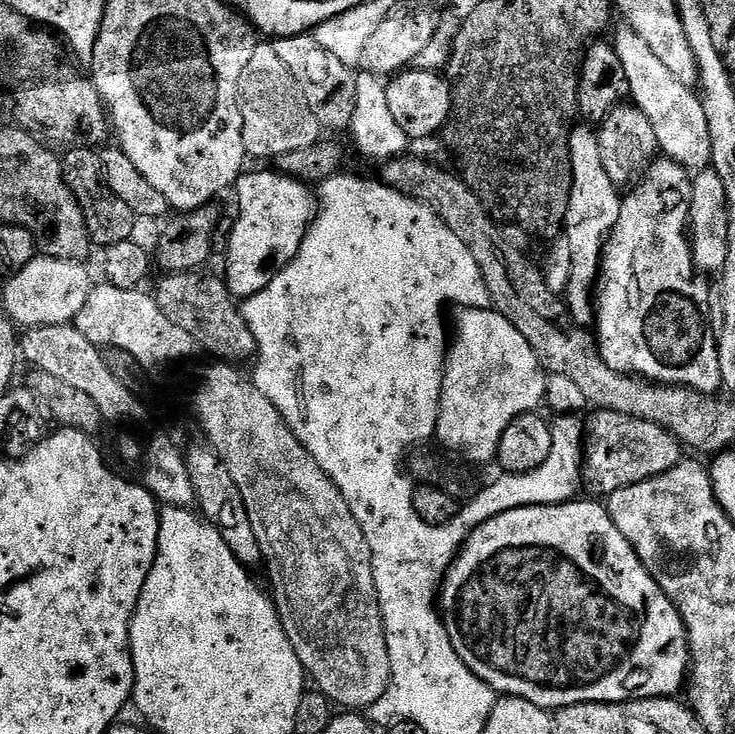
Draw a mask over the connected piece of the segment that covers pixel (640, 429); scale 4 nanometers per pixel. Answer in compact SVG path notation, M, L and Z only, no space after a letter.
M601 410L592 421L587 421L586 435L583 437L583 447L586 451L582 457L582 476L585 481L592 483L596 492L611 494L622 490L626 486L634 486L643 480L649 480L655 476L661 476L676 468L682 463L682 444L667 428L662 428L650 421L629 419L622 413L611 410Z

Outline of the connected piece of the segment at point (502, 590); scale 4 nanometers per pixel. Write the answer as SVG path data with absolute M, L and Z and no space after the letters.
M576 498L576 499L573 499L573 500L572 500L572 501L571 501L571 502L569 502L569 503L566 503L566 504L540 504L540 505L538 505L538 507L537 507L537 508L515 508L515 509L514 509L514 510L506 510L506 511L505 511L505 512L503 512L503 513L502 513L502 514L498 514L498 515L497 515L497 516L495 516L495 517L494 517L494 518L490 518L490 519L489 519L489 520L487 520L487 522L486 522L486 523L485 523L485 524L476 524L476 525L475 525L475 527L473 527L473 529L474 529L474 530L473 530L473 532L472 532L472 533L471 533L471 532L470 532L470 531L469 531L469 532L468 532L468 533L467 533L467 536L466 536L466 539L465 539L465 541L464 541L464 543L463 543L463 545L462 545L462 547L461 547L461 549L460 549L460 551L459 551L459 553L458 553L458 555L457 555L457 557L456 557L456 559L455 559L455 560L453 560L453 561L452 561L452 563L451 563L451 564L449 564L449 566L448 566L448 570L447 570L447 572L445 572L445 574L444 574L444 578L443 578L443 581L442 581L442 583L441 583L441 585L440 585L440 587L439 587L439 589L438 589L438 611L439 611L439 613L440 613L440 615L441 615L441 617L442 617L442 619L443 619L443 622L444 622L444 629L446 629L446 630L447 630L447 631L448 631L448 636L449 636L449 637L450 637L450 638L451 638L451 640L452 640L452 644L453 644L453 645L454 645L454 647L455 647L455 648L456 648L456 652L457 652L457 654L458 654L458 655L460 655L460 661L462 661L462 663L463 663L463 664L465 664L465 665L466 665L466 666L467 666L467 668L468 668L468 669L470 669L470 671L471 671L471 672L473 672L473 673L474 673L474 674L475 674L475 675L476 675L476 677L478 677L478 678L479 678L479 679L480 679L480 680L481 680L481 681L482 681L482 683L483 683L483 684L487 684L487 685L488 685L488 686L489 686L489 687L490 687L490 688L491 688L491 689L492 689L492 691L493 691L493 693L496 693L496 694L500 694L500 692L505 692L505 694L506 694L506 695L508 695L508 696L505 696L505 697L508 697L508 698L515 698L515 699L516 699L516 700L517 700L517 701L520 701L520 702L525 702L525 701L524 701L524 700L529 700L529 702L530 702L530 703L532 703L532 704L533 704L533 706L534 706L534 707L536 707L536 710L544 710L544 709L540 709L540 708L552 708L552 709L551 709L551 710L559 710L559 709L562 709L562 708L569 708L569 707L570 707L570 706L574 706L574 705L575 705L575 704L626 704L626 703L629 703L629 702L656 702L656 701L652 701L652 700L656 700L656 699L658 699L658 698L659 698L659 696L672 696L672 695L674 695L674 694L675 694L675 692L676 692L676 691L678 691L678 690L679 690L679 688L680 688L680 687L682 687L682 686L683 686L683 684L684 684L684 687L685 687L685 684L686 684L686 677L687 677L687 676L688 676L688 675L689 675L689 672L690 672L690 653L689 653L689 651L688 651L688 632L687 632L687 630L685 630L685 629L684 629L684 619L682 619L682 617L681 617L681 616L680 616L680 613L679 613L679 612L677 612L677 611L676 611L676 605L675 605L675 604L673 604L673 603L672 603L672 601L671 601L671 600L669 600L669 598L668 598L668 596L667 596L667 595L666 595L666 593L665 593L665 592L663 592L663 591L662 591L662 589L660 589L660 588L659 588L659 586L657 586L657 584L656 584L656 579L655 579L655 578L653 578L653 577L652 577L652 575L651 575L651 574L649 574L649 573L648 573L648 572L647 572L647 570L645 570L645 569L644 569L644 564L643 564L643 562L641 562L641 561L640 561L640 559L639 559L639 558L638 558L638 554L637 554L637 553L636 553L636 551L635 551L635 549L634 549L634 548L632 548L632 547L631 547L631 546L630 546L630 542L629 542L629 541L628 541L628 540L627 540L627 539L626 539L626 538L625 538L625 537L624 537L624 535L622 535L622 533L621 533L621 532L620 532L620 531L619 531L619 529L617 529L617 528L616 528L616 527L615 527L615 526L614 526L614 522L613 522L613 521L612 521L612 520L611 520L611 518L610 518L610 517L609 517L609 516L608 516L608 509L607 509L607 507L605 507L605 505L604 505L604 504L603 504L603 503L600 503L600 504L595 504L595 502L594 502L594 501L592 501L592 500L580 500L580 499L581 499L581 498Z

